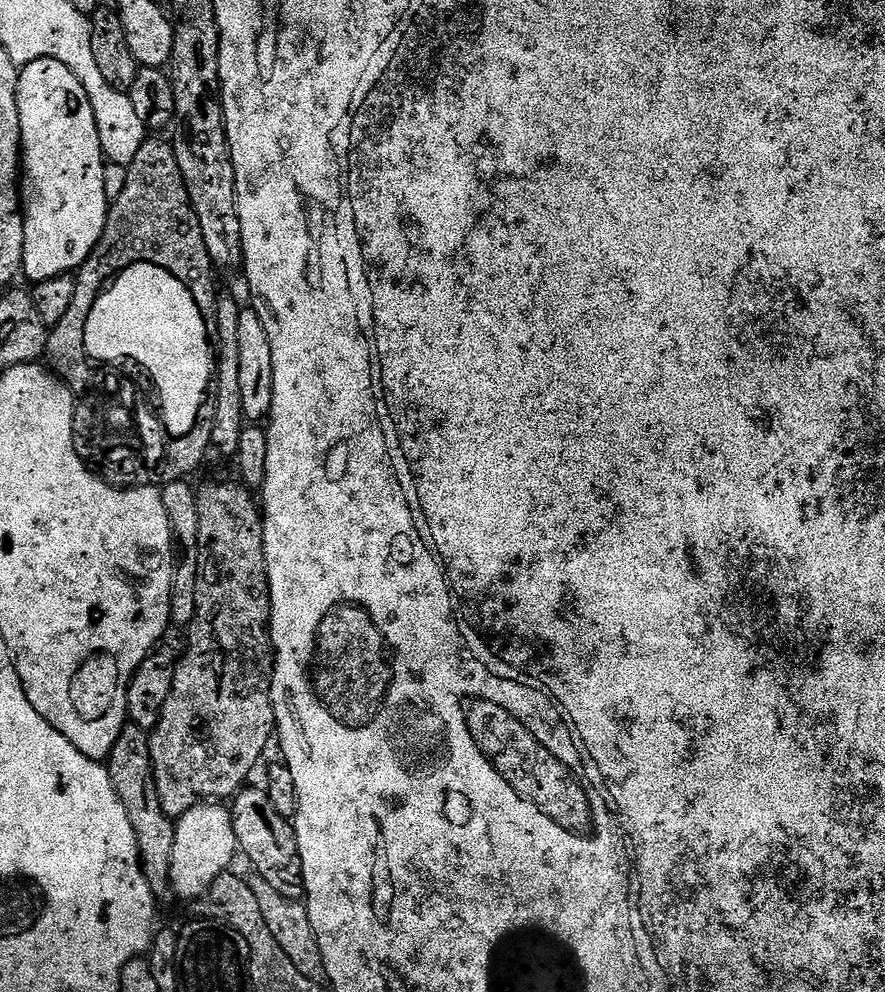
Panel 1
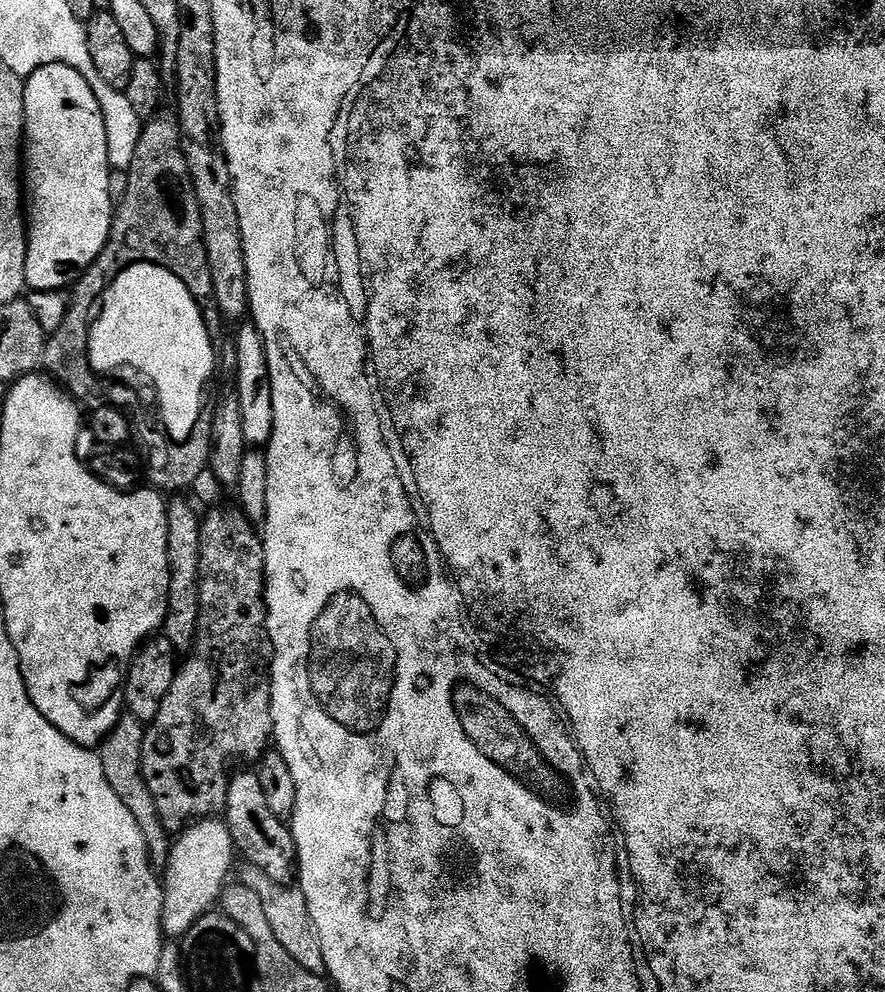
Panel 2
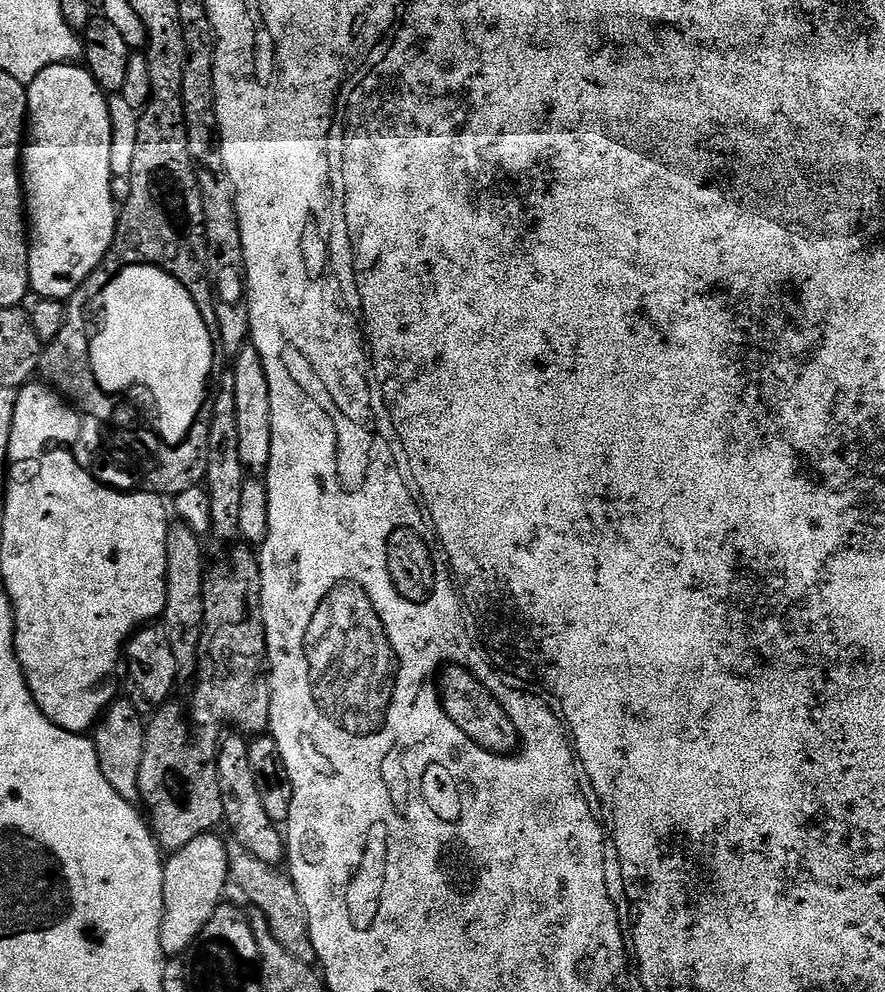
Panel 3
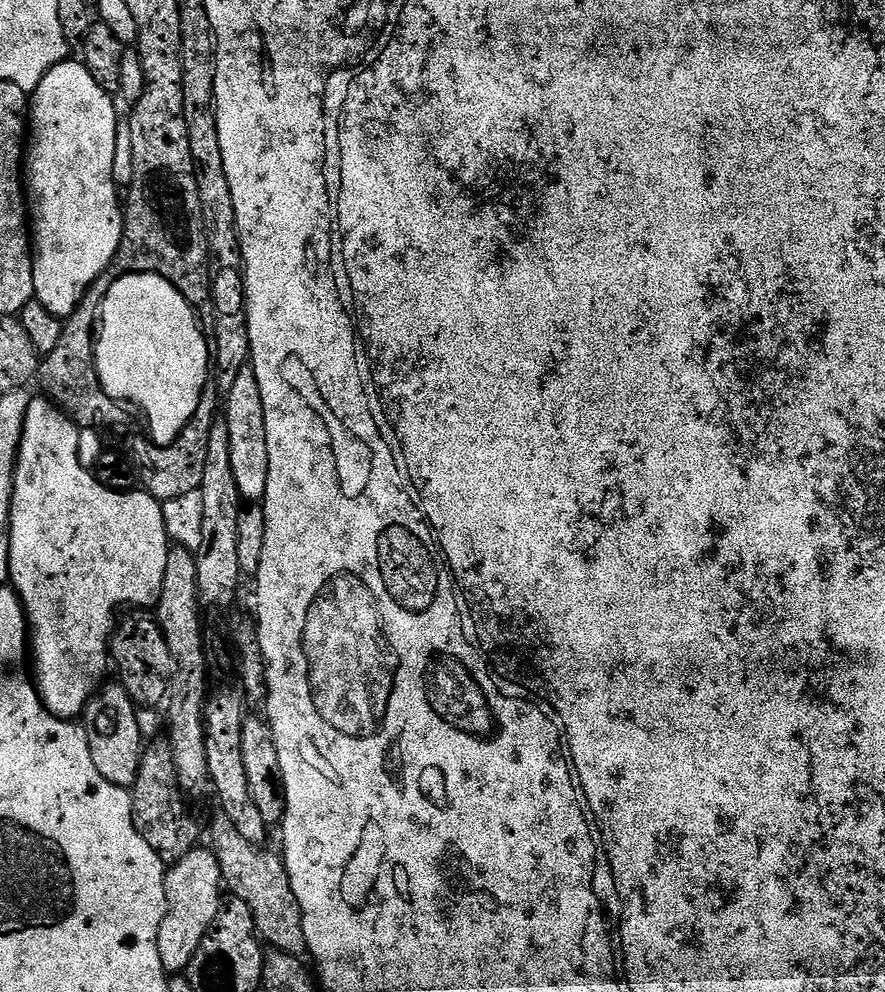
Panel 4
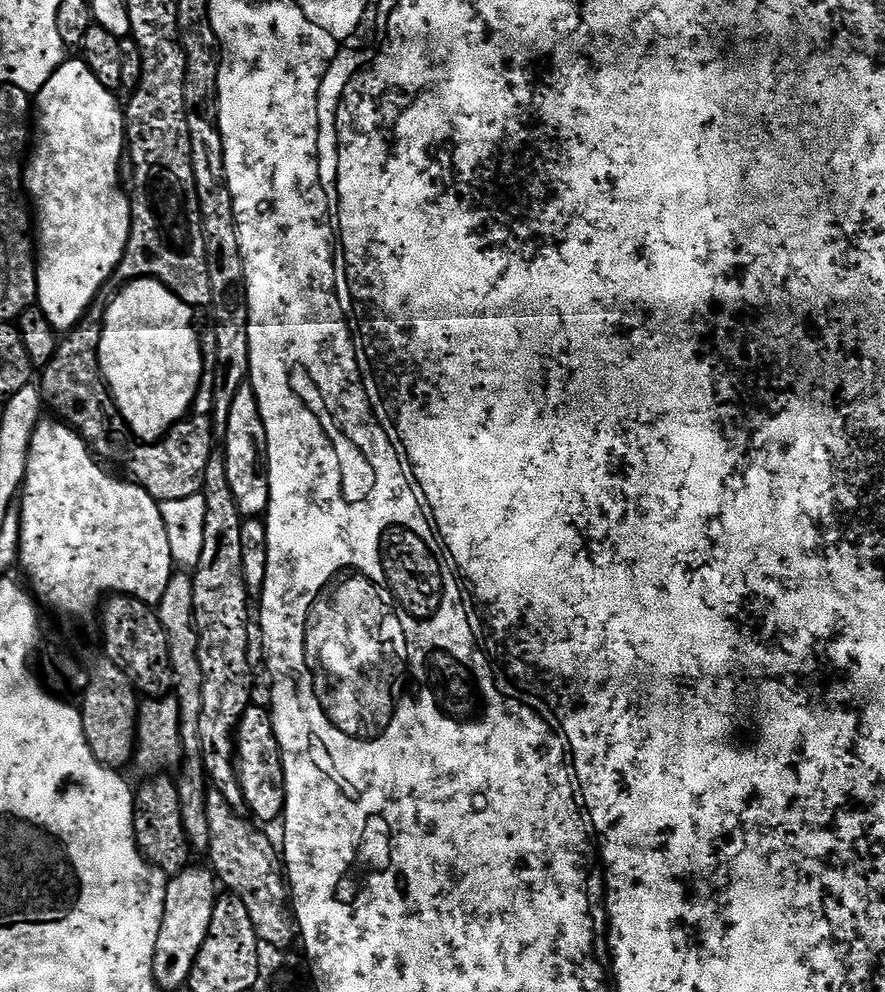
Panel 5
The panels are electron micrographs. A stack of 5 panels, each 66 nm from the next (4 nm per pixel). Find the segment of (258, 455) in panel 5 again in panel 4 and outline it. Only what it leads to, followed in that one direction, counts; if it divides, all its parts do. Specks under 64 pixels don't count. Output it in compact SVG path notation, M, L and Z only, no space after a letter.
M252 367L242 369L238 378L234 378L234 386L230 386L226 394L227 400L228 406L222 414L230 430L230 464L234 466L234 480L238 482L238 490L245 501L263 501L270 470L270 450L266 444L266 410L262 390L258 390L258 378Z

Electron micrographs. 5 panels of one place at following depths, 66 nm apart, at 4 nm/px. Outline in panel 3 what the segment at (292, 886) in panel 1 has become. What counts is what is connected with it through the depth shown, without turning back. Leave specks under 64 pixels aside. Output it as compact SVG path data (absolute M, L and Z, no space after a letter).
M225 735L221 739L215 758L224 795L226 828L236 835L233 836L235 843L241 844L250 854L254 854L254 858L262 858L262 862L267 864L283 865L286 860L286 836L281 825L275 824L262 807L262 798L258 794L258 778L248 757L249 741L243 735L232 735L236 736Z

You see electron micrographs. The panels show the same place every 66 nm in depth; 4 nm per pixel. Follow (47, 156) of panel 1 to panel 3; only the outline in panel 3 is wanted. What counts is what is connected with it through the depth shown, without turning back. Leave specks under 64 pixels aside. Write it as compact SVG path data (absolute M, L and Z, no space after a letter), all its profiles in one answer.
M72 62L44 68L27 89L22 187L31 236L28 286L35 295L66 302L102 262L116 233L118 206L110 194L109 97L87 67Z

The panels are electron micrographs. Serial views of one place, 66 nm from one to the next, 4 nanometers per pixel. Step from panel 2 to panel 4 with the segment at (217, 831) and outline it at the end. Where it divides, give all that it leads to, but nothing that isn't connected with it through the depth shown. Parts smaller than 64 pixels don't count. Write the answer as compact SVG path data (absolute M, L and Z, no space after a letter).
M204 846L193 848L190 854L186 854L186 858L167 869L164 877L166 914L158 930L158 954L162 958L165 972L180 974L190 966L202 938L208 933L218 914L223 878L215 852Z

